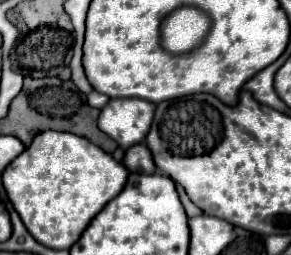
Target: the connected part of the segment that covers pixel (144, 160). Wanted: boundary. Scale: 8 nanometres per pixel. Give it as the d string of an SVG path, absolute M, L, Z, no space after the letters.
M132 145L130 149L126 149L122 163L126 165L128 171L134 171L134 173L154 173L156 171L152 153L146 145Z

